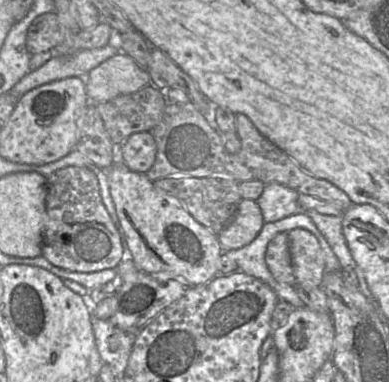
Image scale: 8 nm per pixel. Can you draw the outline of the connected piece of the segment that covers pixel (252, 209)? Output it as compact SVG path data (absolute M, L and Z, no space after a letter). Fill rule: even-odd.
M242 199L232 220L218 234L223 252L240 249L250 244L257 237L264 223L257 202Z

